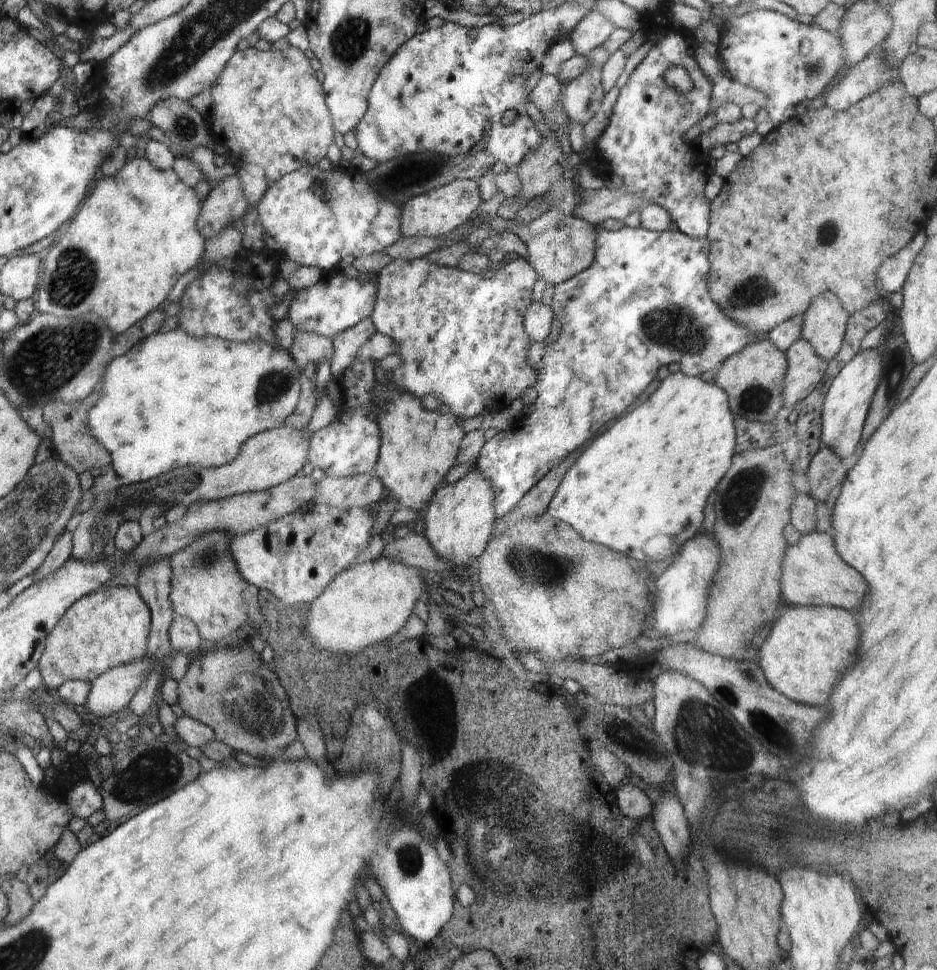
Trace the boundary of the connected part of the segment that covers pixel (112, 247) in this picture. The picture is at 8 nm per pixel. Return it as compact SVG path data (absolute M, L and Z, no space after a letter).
M146 157L128 160L114 178L101 176L85 200L66 234L44 249L44 273L39 290L36 290L34 308L40 318L78 318L82 314L96 314L107 322L114 334L127 333L136 322L143 321L150 310L163 308L177 280L202 260L205 239L197 230L201 201L176 172L160 172Z

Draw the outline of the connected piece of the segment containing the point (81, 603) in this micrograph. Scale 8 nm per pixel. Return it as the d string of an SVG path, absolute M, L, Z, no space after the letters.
M112 586L106 590L88 594L75 603L60 618L59 625L52 630L47 638L46 649L43 651L39 670L47 689L59 689L66 681L82 680L93 682L100 674L113 667L130 662L138 662L147 654L147 639L151 628L151 613L146 602L139 596L135 587Z

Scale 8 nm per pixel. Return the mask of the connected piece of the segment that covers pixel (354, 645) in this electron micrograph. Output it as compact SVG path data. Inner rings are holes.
M380 554L374 560L355 564L339 573L324 592L310 602L305 633L318 648L358 652L400 632L413 614L414 603L427 589L420 569Z

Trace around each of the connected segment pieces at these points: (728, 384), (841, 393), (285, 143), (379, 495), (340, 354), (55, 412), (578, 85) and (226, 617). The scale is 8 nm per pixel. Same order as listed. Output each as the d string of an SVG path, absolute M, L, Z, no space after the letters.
M762 338L728 357L717 370L714 384L728 395L728 406L734 416L754 422L772 422L785 406L783 390L787 368L788 361L784 352L780 352L768 339Z
M876 349L860 351L853 356L833 378L825 394L821 412L821 444L831 448L850 470L858 462L861 434L876 389L882 380L880 352Z
M290 45L288 48L266 52L256 50L255 47L238 50L211 88L212 110L207 120L212 142L228 149L226 160L229 164L260 166L270 183L296 172L302 166L314 167L316 162L326 157L328 146L334 143L335 130L322 86L305 53L298 48Z
M372 471L358 476L324 476L316 482L316 496L311 503L332 506L338 510L348 508L370 509L384 498L386 488Z
M371 318L360 320L356 326L340 334L336 334L332 339L334 342L334 353L330 361L332 376L338 378L356 360L358 348L368 342L376 334L377 329Z
M95 389L90 396L78 402L50 402L44 407L44 422L52 430L51 454L60 462L68 464L72 470L78 474L90 471L97 465L100 470L105 473L111 465L110 455L108 451L98 442L98 438L92 436L90 428L88 428L88 412L92 410L92 406L98 402L100 391Z
M601 45L585 56L588 60L588 68L575 80L563 84L559 101L570 123L578 122L582 125L587 124L594 117L604 99L601 71L610 54Z
M206 532L169 557L173 614L192 620L202 640L226 641L230 633L250 622L249 617L260 610L259 589L244 581L230 554L232 539L232 534L226 532Z

